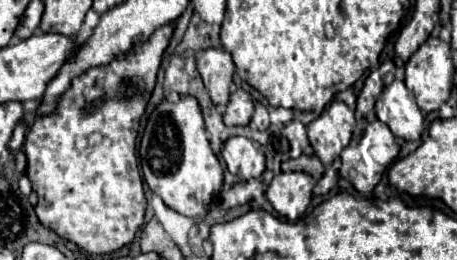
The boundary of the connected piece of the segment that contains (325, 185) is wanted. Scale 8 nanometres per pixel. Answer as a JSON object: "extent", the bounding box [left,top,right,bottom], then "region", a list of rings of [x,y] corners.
{"extent":[313,167,339,195],"region":[[[329,167],[323,174],[323,178],[317,182],[313,189],[314,195],[326,195],[332,188],[334,188],[339,180],[338,171]]]}

